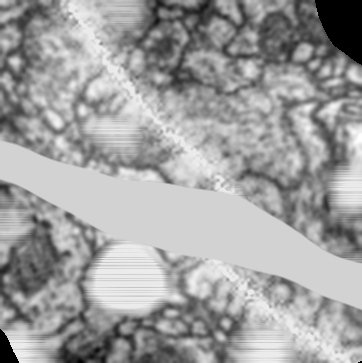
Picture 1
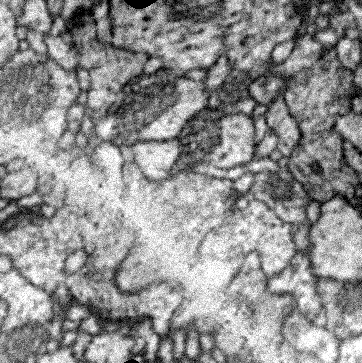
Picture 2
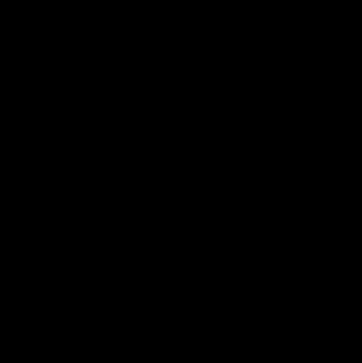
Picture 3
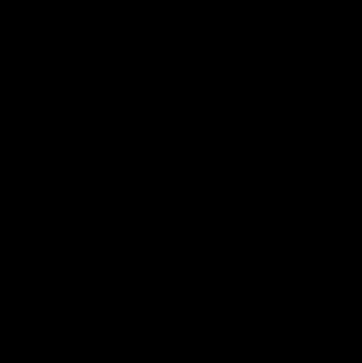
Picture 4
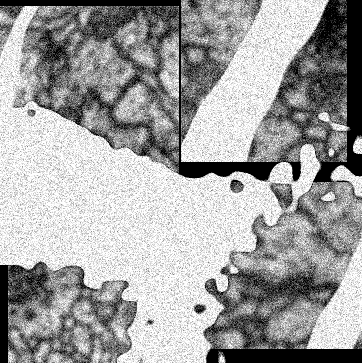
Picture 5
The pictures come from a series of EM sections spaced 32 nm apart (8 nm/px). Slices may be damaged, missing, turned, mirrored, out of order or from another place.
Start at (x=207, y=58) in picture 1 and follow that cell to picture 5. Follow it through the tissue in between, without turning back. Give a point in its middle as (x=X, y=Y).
(x=95, y=65)

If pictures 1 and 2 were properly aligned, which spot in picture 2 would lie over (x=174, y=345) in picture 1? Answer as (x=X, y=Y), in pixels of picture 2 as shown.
(x=55, y=109)

